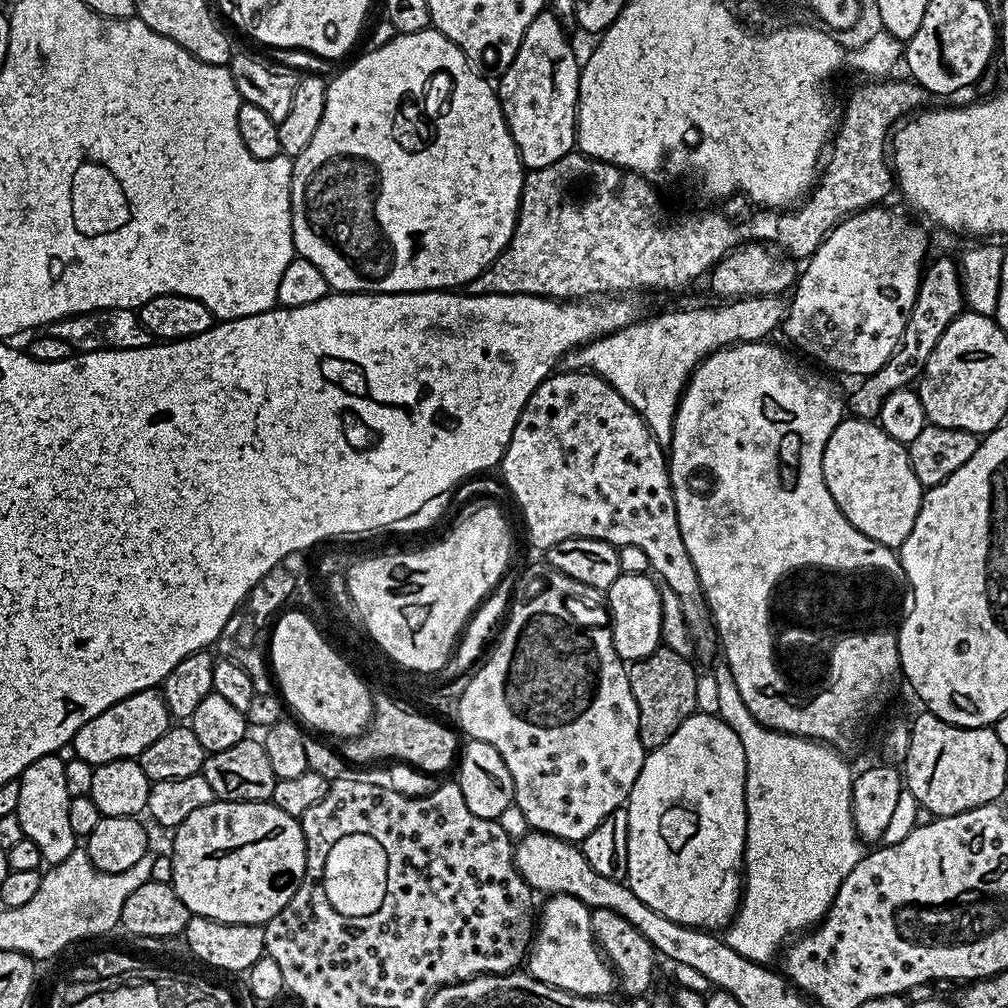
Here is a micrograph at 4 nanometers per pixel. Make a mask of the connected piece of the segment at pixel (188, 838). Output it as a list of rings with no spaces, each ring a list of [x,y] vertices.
[[[217,798],[211,804],[202,806],[202,810],[194,810],[194,814],[190,814],[190,818],[186,818],[186,822],[182,822],[174,829],[173,836],[176,837],[173,838],[172,849],[170,849],[174,866],[174,878],[171,885],[178,894],[178,898],[182,898],[182,902],[188,907],[189,913],[194,916],[205,916],[227,924],[259,924],[263,926],[268,923],[270,918],[274,918],[274,914],[278,914],[284,909],[290,902],[290,898],[294,898],[306,870],[304,832],[300,828],[299,819],[290,814],[282,814],[282,810],[278,810],[278,806],[274,806],[271,802],[255,804],[254,802],[234,802]]]

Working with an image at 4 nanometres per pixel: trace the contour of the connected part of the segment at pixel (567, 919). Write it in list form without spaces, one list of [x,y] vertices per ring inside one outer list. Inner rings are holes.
[[[552,894],[545,900],[548,901],[539,909],[534,939],[526,957],[528,975],[575,996],[607,997],[611,993],[608,991],[617,987],[618,980],[596,947],[590,926],[592,909],[573,896]]]

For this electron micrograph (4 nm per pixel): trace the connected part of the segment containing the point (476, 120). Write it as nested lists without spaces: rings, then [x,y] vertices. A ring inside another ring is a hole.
[[[431,26],[420,32],[401,32],[393,40],[386,42],[386,46],[369,47],[367,51],[365,56],[358,57],[349,68],[342,69],[336,77],[331,77],[328,80],[326,110],[322,110],[322,123],[318,126],[318,131],[314,133],[310,146],[306,146],[306,150],[302,150],[302,154],[298,154],[292,160],[292,241],[296,247],[296,256],[306,258],[306,262],[314,262],[314,266],[318,266],[318,270],[322,270],[322,278],[326,278],[332,292],[434,292],[456,290],[461,287],[459,284],[471,285],[473,280],[477,280],[504,253],[505,246],[510,242],[516,229],[516,219],[520,213],[520,199],[526,175],[524,163],[520,161],[520,155],[514,146],[514,138],[506,126],[506,118],[500,105],[497,89],[493,85],[492,88],[488,85],[491,83],[469,64],[468,59],[462,54],[462,50],[458,46],[454,46],[454,42],[450,42],[450,38],[446,38]]]

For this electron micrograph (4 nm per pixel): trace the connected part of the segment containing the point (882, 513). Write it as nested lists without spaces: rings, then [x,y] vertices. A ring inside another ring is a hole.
[[[859,418],[841,420],[826,442],[822,474],[834,502],[863,536],[893,550],[899,549],[900,544],[906,542],[910,530],[914,530],[914,518],[918,518],[922,489],[918,478],[914,478],[907,447],[890,438],[890,434],[886,434],[879,423]]]

